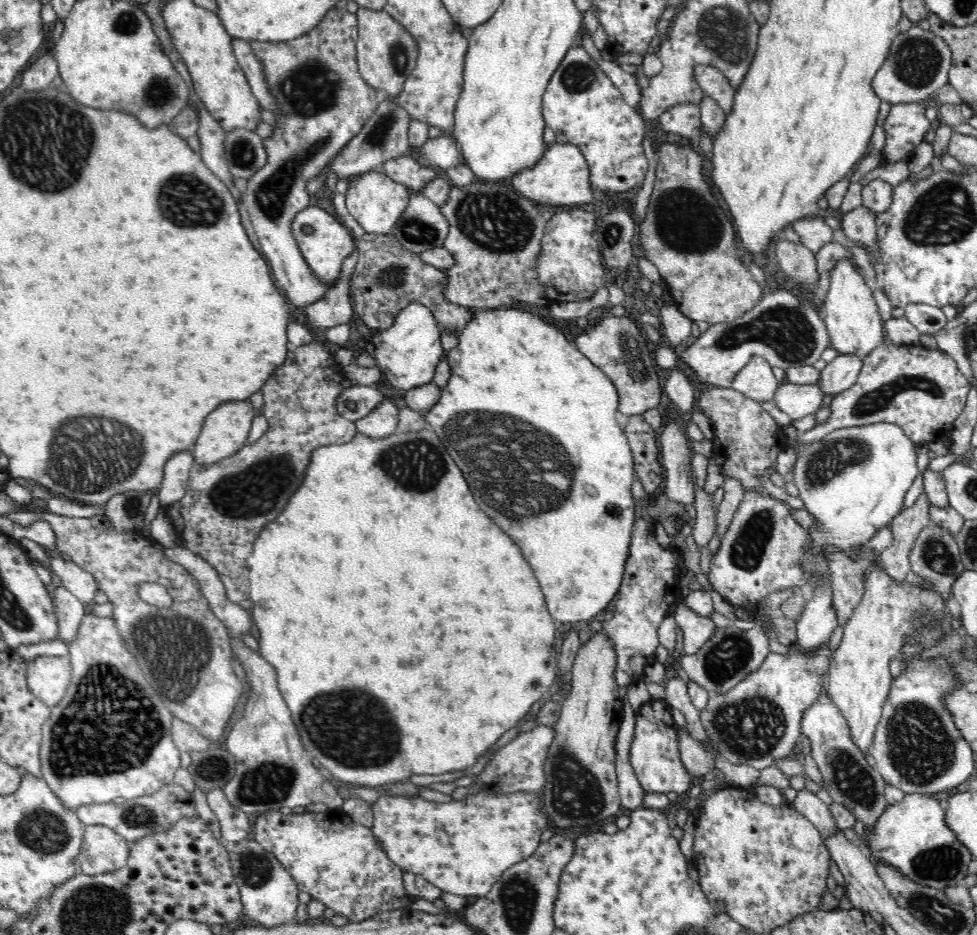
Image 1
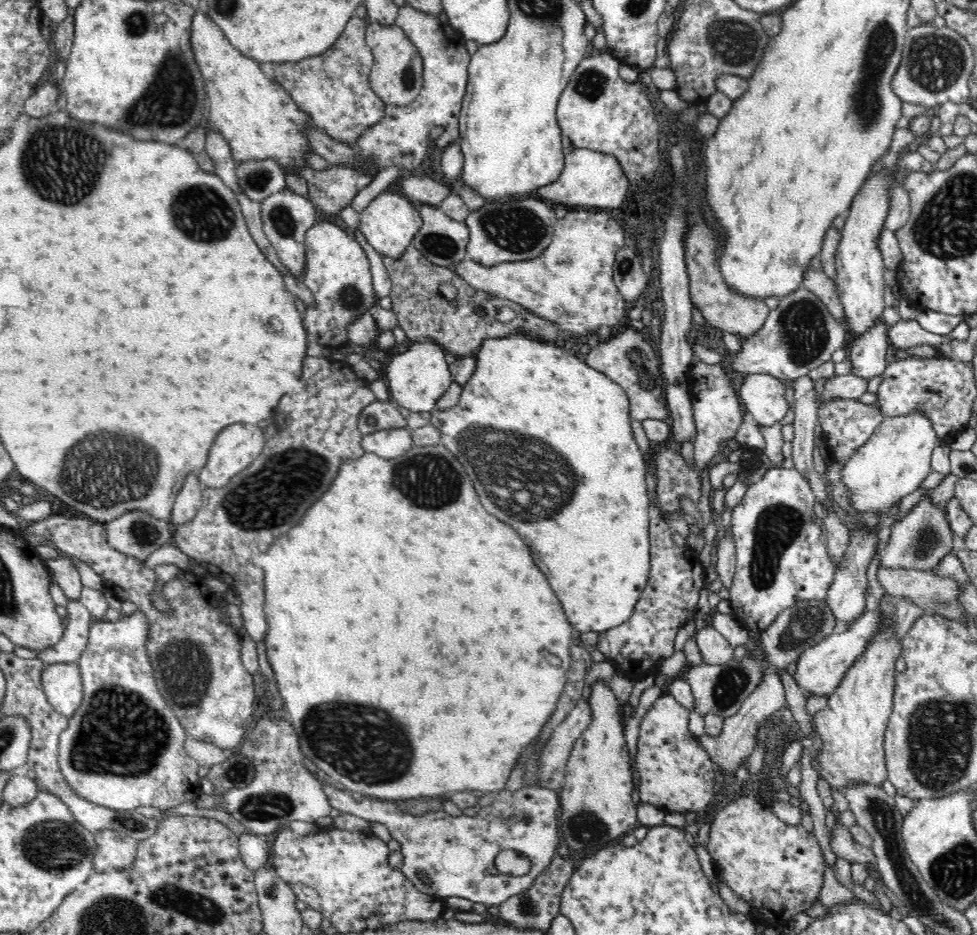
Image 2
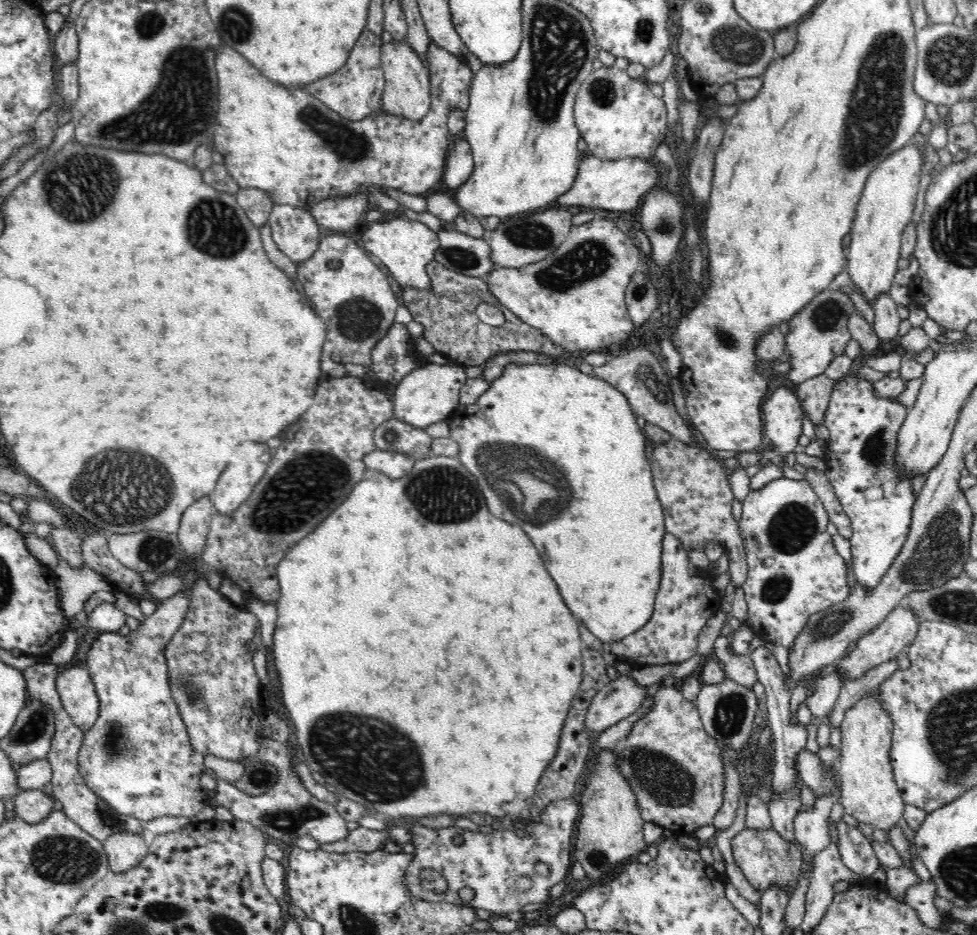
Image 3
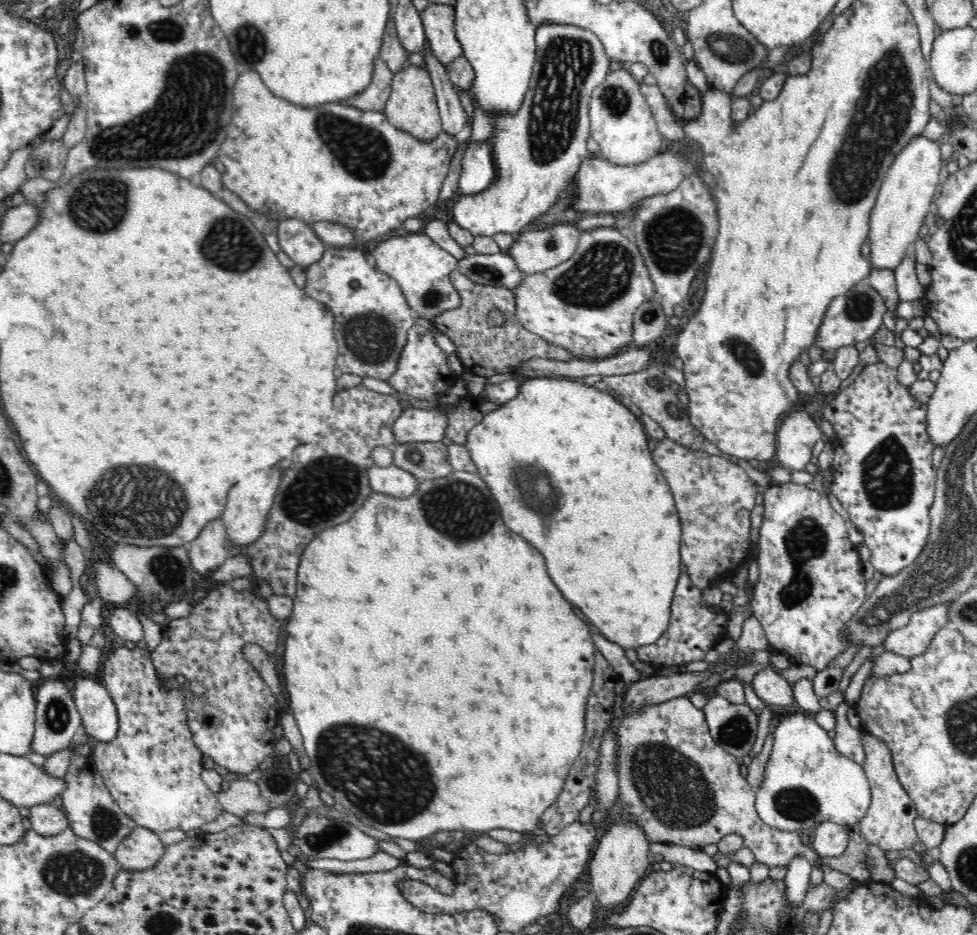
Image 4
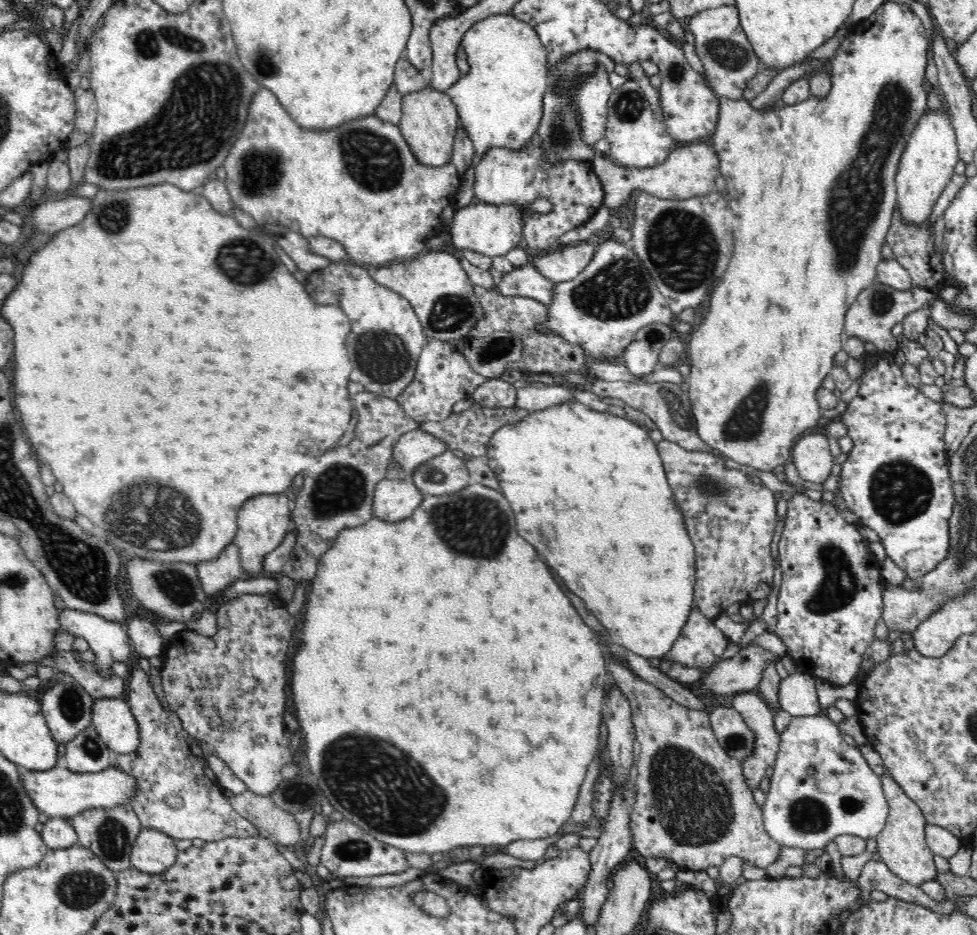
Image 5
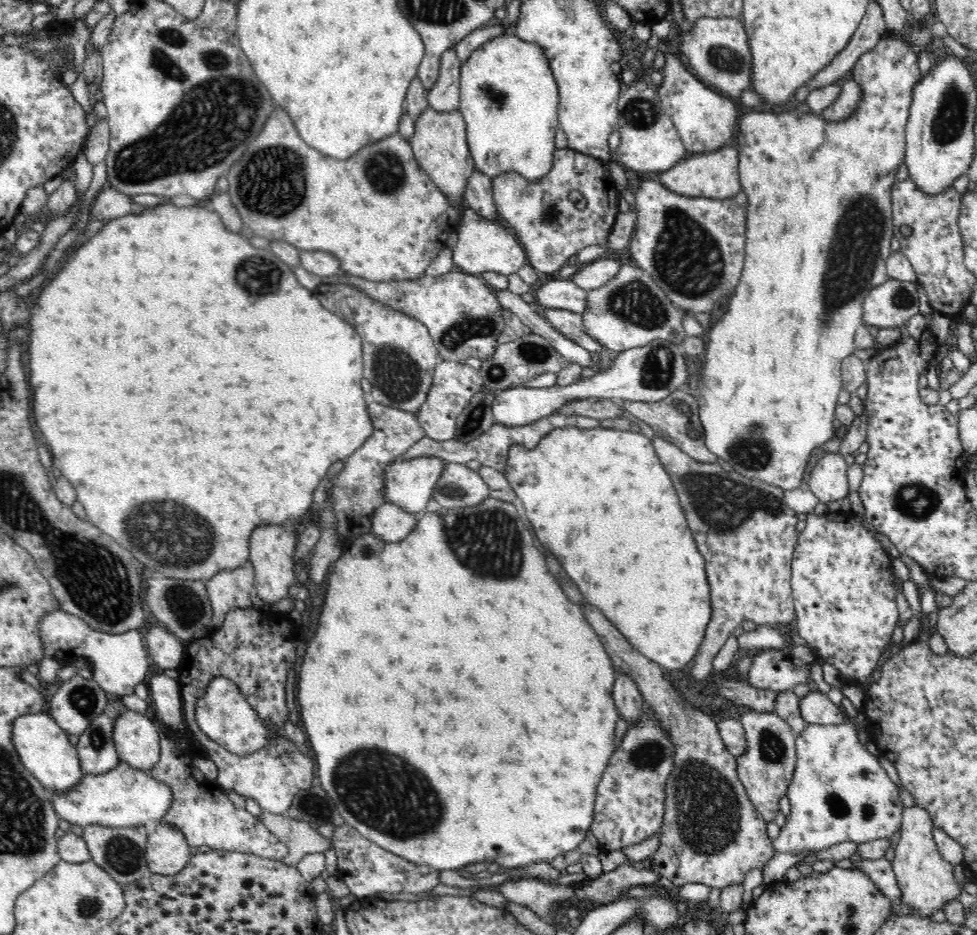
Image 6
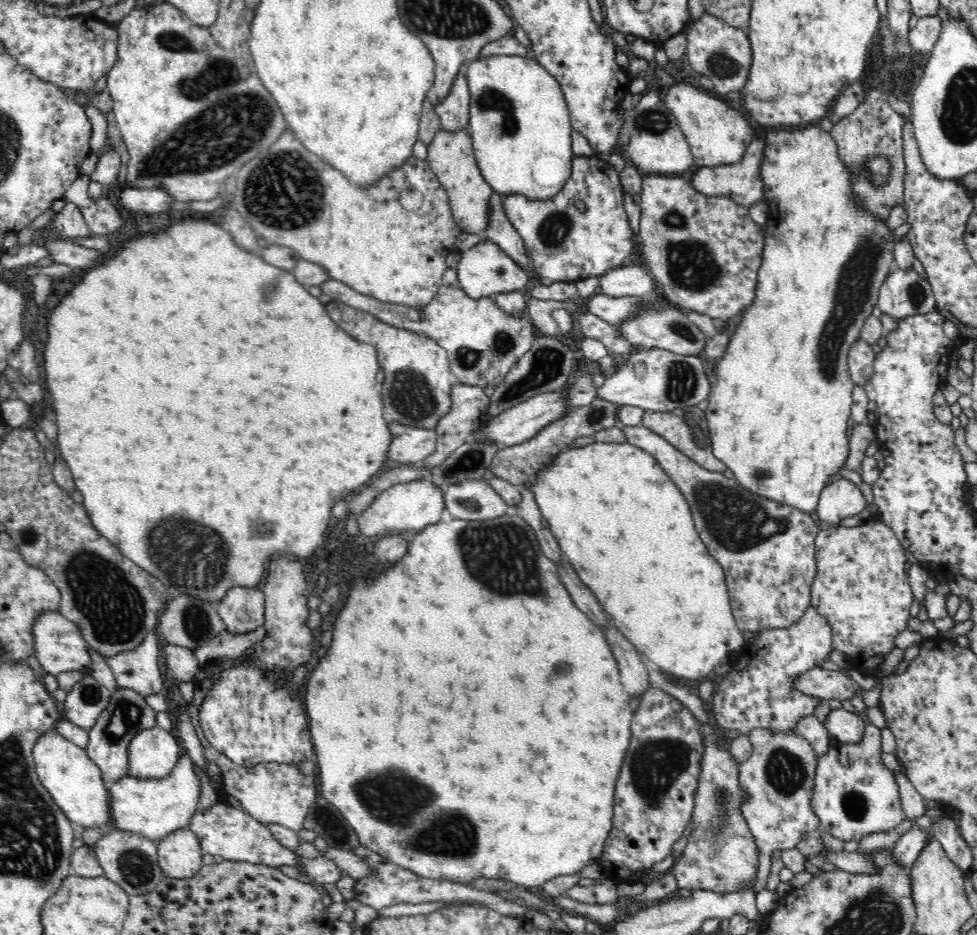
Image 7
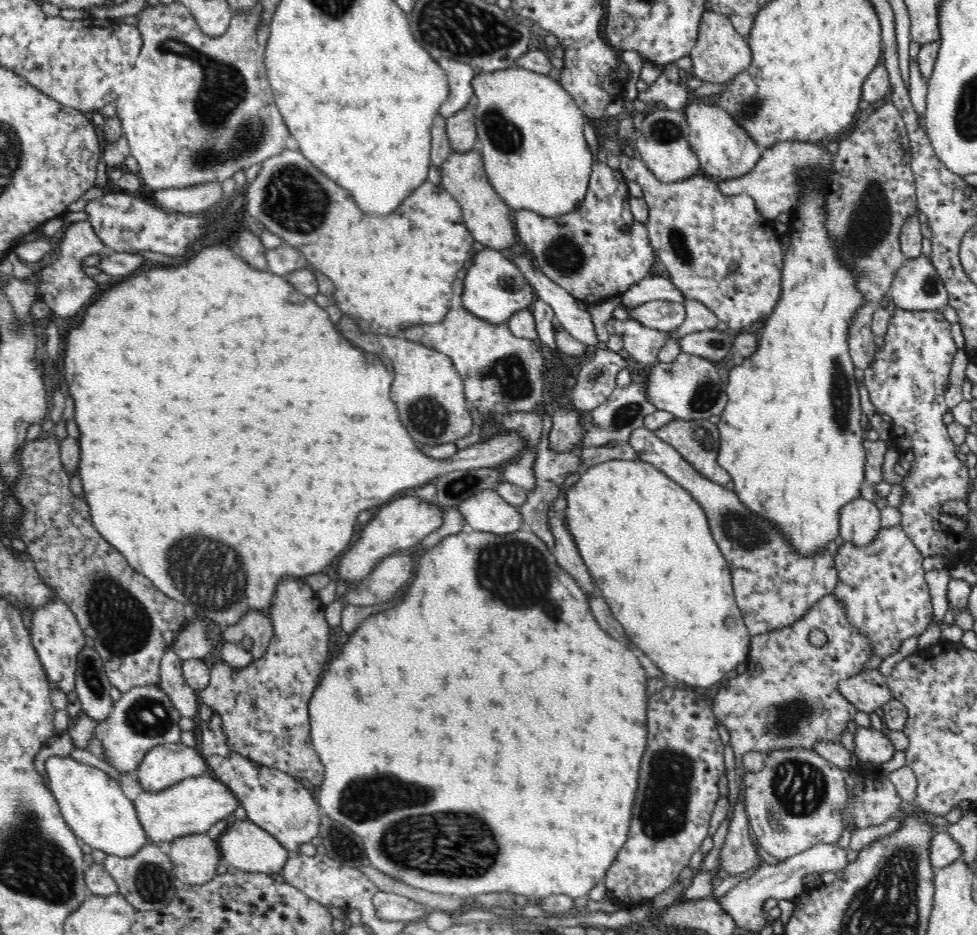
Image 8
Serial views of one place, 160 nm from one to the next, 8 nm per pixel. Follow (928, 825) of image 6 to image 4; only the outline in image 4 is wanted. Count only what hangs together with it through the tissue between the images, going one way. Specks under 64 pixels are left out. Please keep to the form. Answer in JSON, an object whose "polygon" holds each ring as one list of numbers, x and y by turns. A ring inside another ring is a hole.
{"polygon":[[862,728,863,746,865,746,864,773,870,783,870,808,866,816,860,820,860,831,867,838,867,841,876,844,882,850,912,850,914,844,919,841,918,833,914,828,914,821,919,814,912,803,912,799,901,785,893,767,893,758,886,743]]}

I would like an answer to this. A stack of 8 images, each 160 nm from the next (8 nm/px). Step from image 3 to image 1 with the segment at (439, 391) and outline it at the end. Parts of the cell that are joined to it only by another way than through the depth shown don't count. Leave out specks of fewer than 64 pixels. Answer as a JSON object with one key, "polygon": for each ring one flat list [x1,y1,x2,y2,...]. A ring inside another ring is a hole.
{"polygon":[[410,302,396,314,390,328,376,329,369,338,377,367,386,380,402,391,432,383,436,366,445,357,445,350,440,345,442,331,438,328,433,312,423,304]]}

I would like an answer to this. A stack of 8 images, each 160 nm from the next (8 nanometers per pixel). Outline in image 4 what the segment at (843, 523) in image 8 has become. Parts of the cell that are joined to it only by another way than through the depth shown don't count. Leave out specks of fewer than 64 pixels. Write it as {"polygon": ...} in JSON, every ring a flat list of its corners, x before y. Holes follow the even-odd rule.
{"polygon":[[799,409,783,415,783,420,776,432,775,460,784,465,784,467,792,469,792,471,805,471,806,466,812,462,812,448,814,448,814,444,820,439,825,439,810,414]]}

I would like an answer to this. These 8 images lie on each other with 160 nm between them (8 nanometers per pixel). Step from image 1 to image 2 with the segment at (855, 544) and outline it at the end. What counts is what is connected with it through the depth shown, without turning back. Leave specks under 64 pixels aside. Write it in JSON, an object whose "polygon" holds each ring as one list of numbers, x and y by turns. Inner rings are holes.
{"polygon":[[912,412,901,417,886,417,868,442,862,444,855,454,847,459,845,468,840,473,844,487,848,487,850,505,858,513,888,513,901,498,920,488,921,482,932,472,931,459,934,448,943,443,944,441,936,435,929,416,924,412]]}

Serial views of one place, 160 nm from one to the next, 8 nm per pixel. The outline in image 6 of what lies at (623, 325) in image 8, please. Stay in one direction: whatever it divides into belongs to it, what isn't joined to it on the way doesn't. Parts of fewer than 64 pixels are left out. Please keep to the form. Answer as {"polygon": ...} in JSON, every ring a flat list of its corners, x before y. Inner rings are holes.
{"polygon":[[536,304,532,307,538,314,544,316,550,324,553,324,558,332,561,332,572,342,576,342,578,346,586,348,589,352,600,352,603,349,602,344,598,343,596,339,592,339,592,336,584,331,582,315,570,310,558,310]]}

